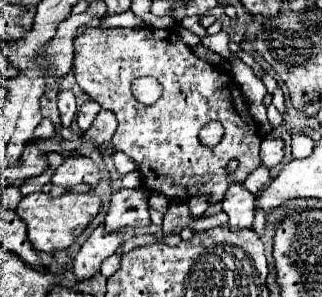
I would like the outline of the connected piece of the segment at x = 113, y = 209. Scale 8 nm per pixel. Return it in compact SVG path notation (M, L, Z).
M118 190L112 196L106 214L104 232L118 232L124 228L147 227L151 224L148 200L140 190Z

